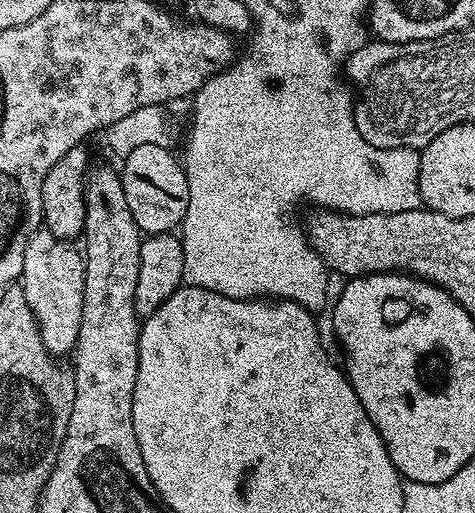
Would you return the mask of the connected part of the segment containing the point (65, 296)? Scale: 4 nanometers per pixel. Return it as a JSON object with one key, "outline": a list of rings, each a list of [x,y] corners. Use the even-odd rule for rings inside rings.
{"outline":[[[46,229],[35,231],[26,245],[26,257],[24,258],[24,273],[22,286],[26,293],[26,301],[36,318],[36,324],[42,337],[42,345],[51,355],[64,357],[76,346],[78,337],[78,325],[82,321],[82,289],[84,288],[84,256],[79,250],[72,248],[71,242],[54,237]]]}

